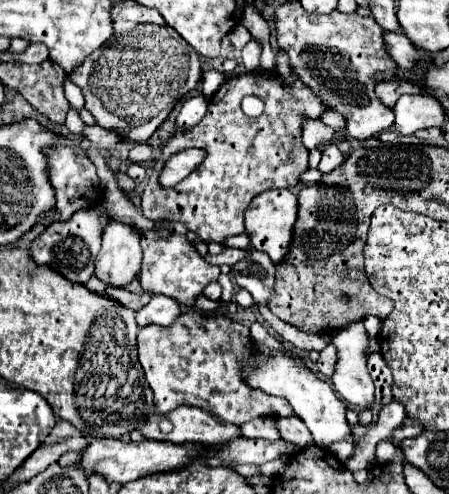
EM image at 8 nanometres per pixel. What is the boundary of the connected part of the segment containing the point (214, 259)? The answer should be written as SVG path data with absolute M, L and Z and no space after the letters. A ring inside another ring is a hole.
M226 248L218 256L204 256L204 260L208 264L216 264L216 266L220 266L220 264L234 266L236 262L240 262L240 258L248 258L248 254L250 254L250 250L246 250L246 248L242 248L242 250L240 248Z

